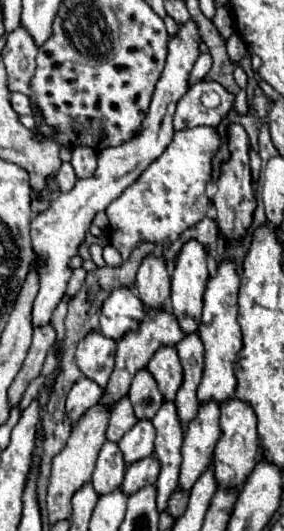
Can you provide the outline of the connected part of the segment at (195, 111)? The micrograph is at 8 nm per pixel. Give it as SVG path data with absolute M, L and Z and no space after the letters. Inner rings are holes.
M196 82L188 88L188 92L182 96L182 100L178 102L176 114L174 114L174 128L176 130L184 130L184 128L194 128L194 126L218 126L230 112L234 104L234 94L228 94L228 90L224 90L224 86L220 86L218 82ZM204 90L218 90L222 102L216 108L204 108L200 102L200 96Z

